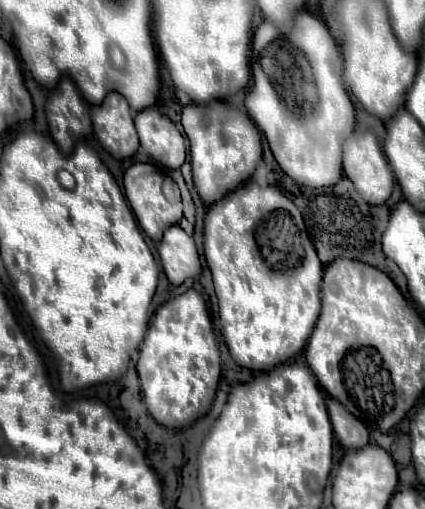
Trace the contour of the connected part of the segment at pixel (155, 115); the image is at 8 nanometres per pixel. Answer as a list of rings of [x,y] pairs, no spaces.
[[[156,109],[140,111],[134,119],[144,153],[162,169],[180,169],[186,161],[186,143],[176,125]]]

